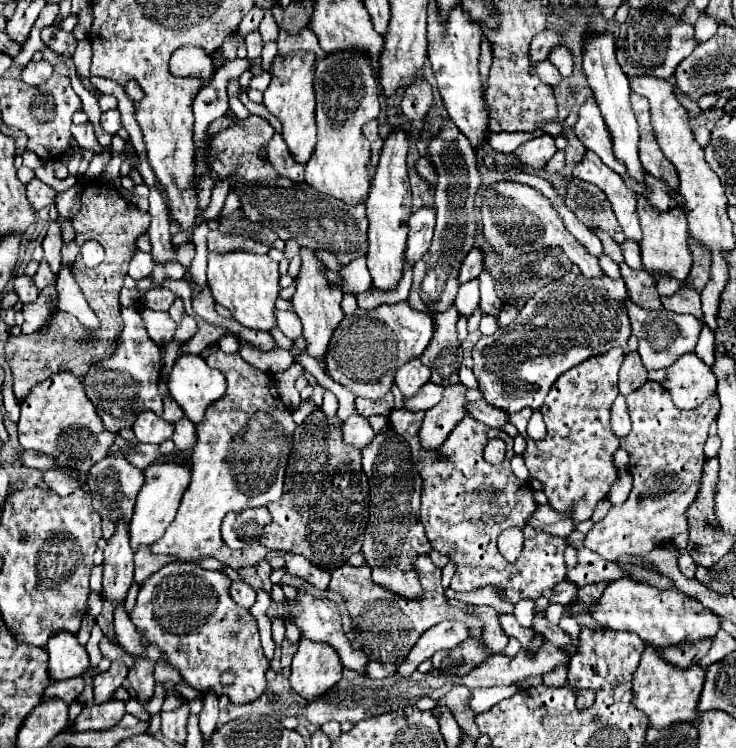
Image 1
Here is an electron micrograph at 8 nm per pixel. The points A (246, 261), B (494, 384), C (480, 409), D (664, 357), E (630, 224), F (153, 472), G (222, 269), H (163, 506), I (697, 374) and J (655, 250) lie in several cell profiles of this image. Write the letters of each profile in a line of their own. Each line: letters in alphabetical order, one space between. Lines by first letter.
A G
B
C
D
E
F H
I
J

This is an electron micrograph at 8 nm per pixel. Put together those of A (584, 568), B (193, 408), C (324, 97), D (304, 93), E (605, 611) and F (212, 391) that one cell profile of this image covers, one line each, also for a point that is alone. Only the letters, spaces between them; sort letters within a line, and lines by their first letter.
A
B F
C
D
E

